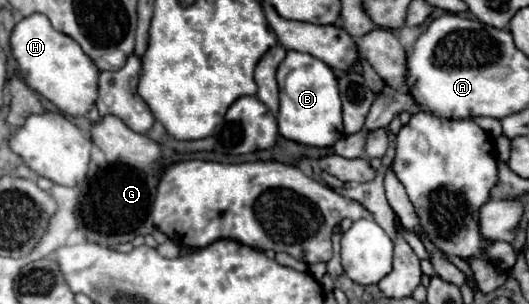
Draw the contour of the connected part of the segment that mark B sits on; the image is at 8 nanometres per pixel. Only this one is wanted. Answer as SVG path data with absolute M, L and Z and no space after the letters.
M287 51L287 57L277 71L279 83L279 133L285 139L313 145L313 147L333 147L343 137L343 119L341 119L341 97L339 83L331 67L313 55Z

